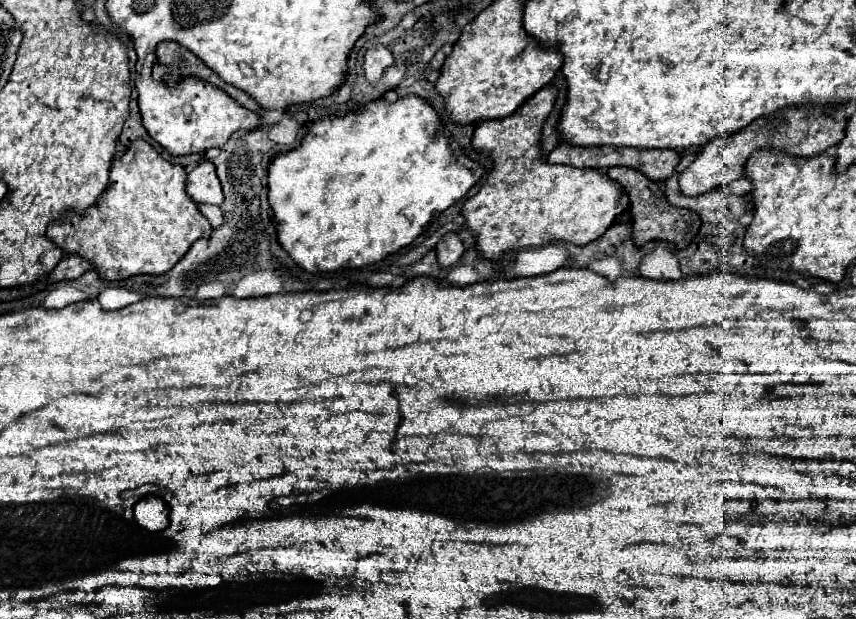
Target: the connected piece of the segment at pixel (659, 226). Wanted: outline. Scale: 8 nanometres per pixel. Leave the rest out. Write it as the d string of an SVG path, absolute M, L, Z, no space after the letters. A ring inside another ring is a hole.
M610 167L608 177L614 179L616 183L620 183L630 195L632 219L634 219L634 241L638 245L658 239L658 241L670 241L670 243L674 241L678 247L686 247L694 239L694 235L698 233L698 229L702 225L700 217L694 211L688 211L682 207L672 207L664 197L660 181L652 181L642 171L630 169L630 167Z

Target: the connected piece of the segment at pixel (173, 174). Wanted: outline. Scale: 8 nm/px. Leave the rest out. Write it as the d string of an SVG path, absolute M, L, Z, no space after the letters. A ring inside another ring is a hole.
M136 139L120 159L112 161L108 187L90 209L84 213L68 211L63 220L53 222L46 231L47 237L55 245L60 245L66 255L82 255L98 269L98 275L108 281L120 281L142 273L162 275L186 255L194 241L202 237L208 239L210 233L212 227L208 219L198 211L198 203L186 193L184 167L162 159L144 139Z

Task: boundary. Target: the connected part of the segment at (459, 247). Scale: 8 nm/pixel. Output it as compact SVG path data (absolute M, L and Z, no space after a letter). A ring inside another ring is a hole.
M446 233L438 245L436 245L436 253L438 253L438 263L440 267L448 269L452 265L456 265L464 253L464 243L462 239L458 237L458 233Z

